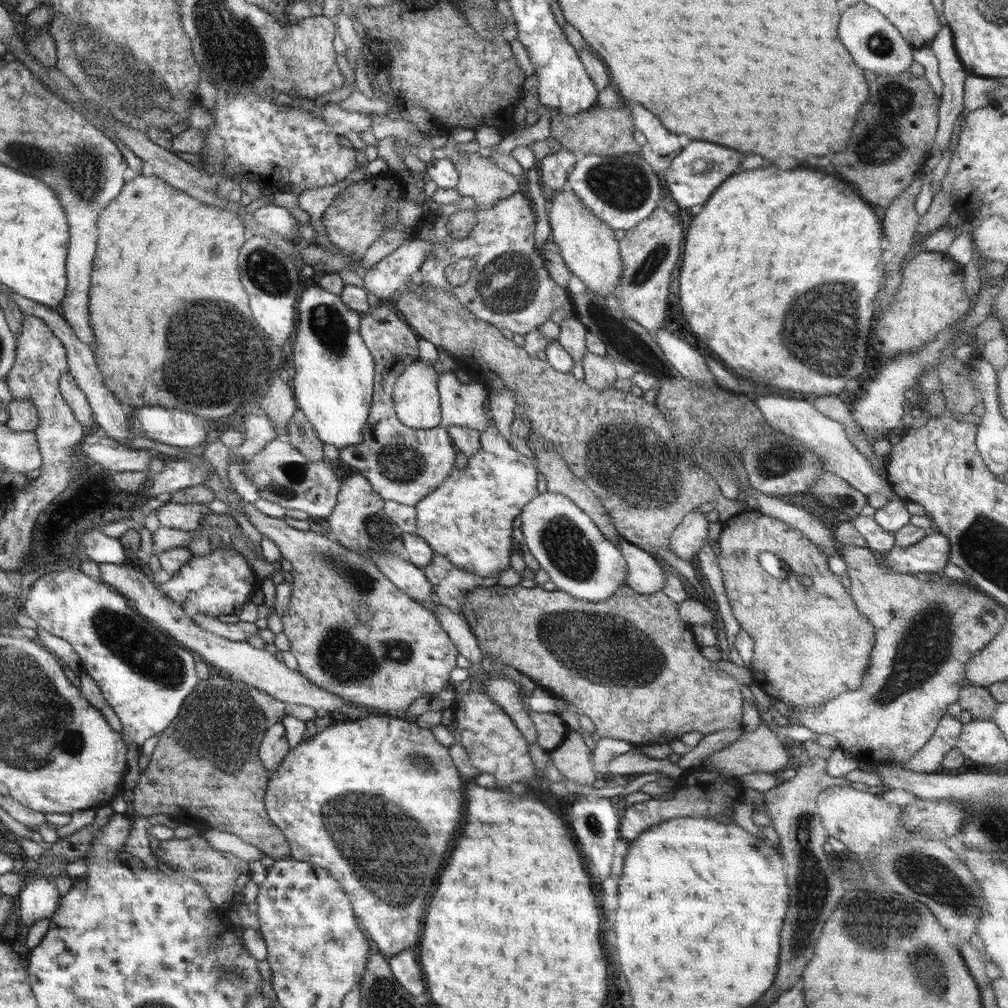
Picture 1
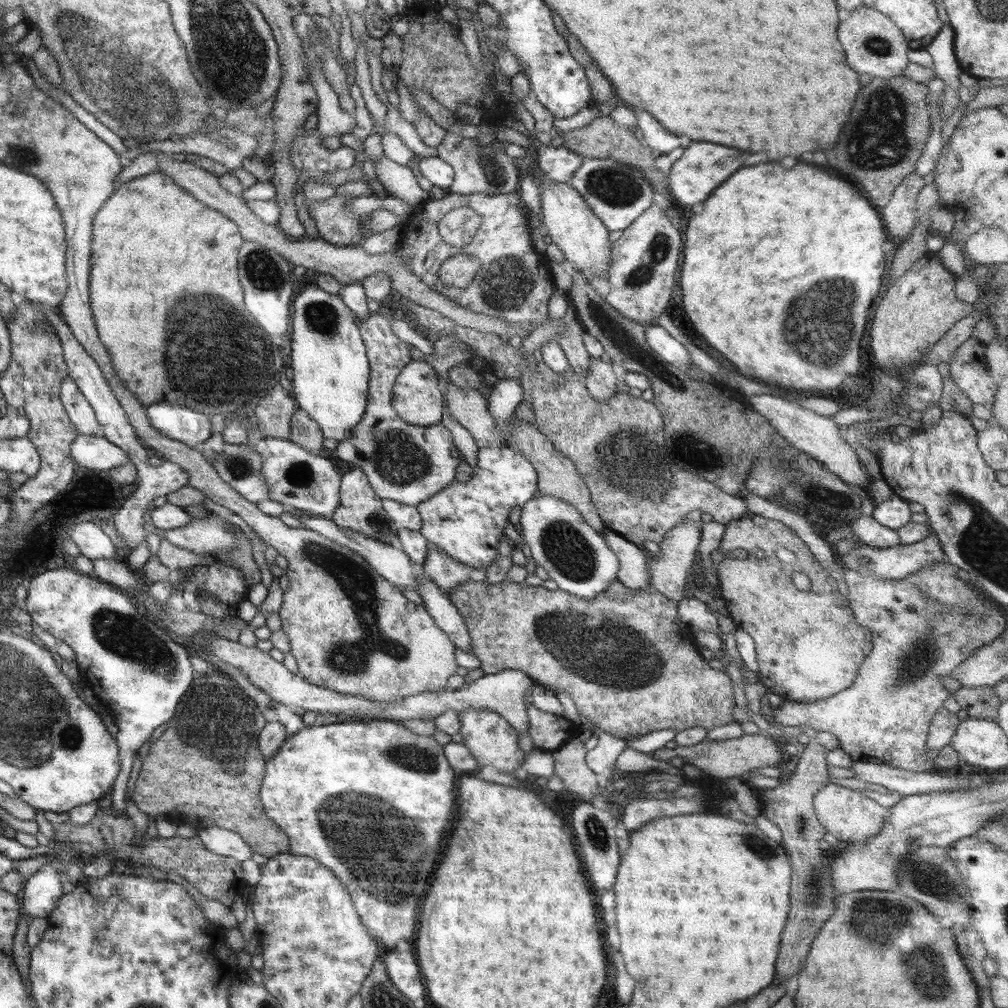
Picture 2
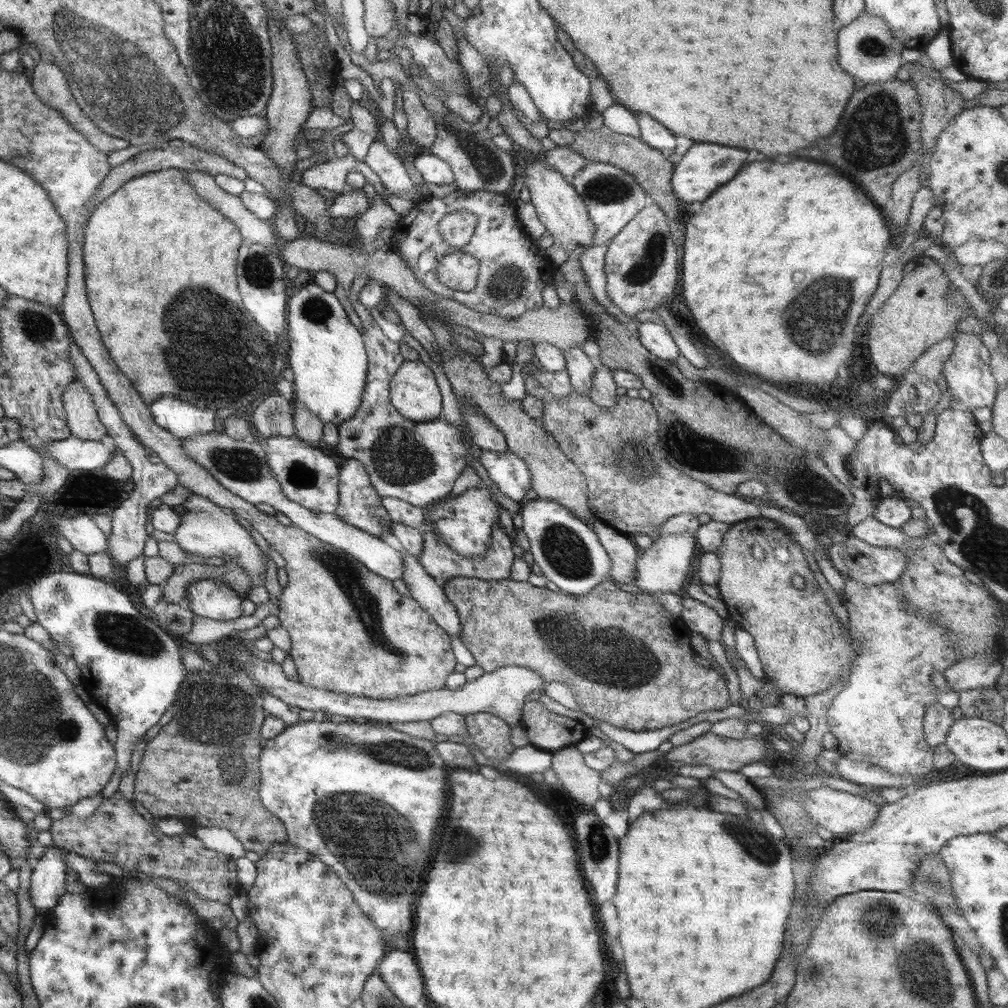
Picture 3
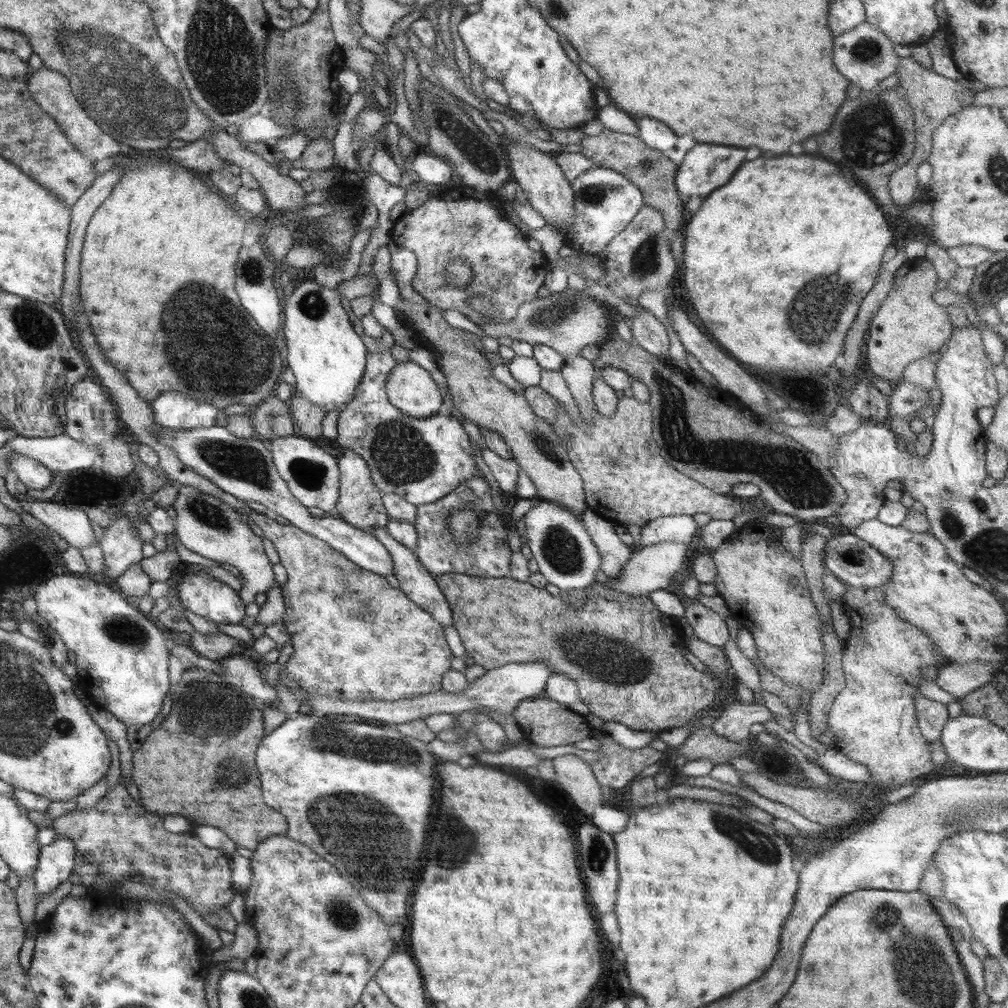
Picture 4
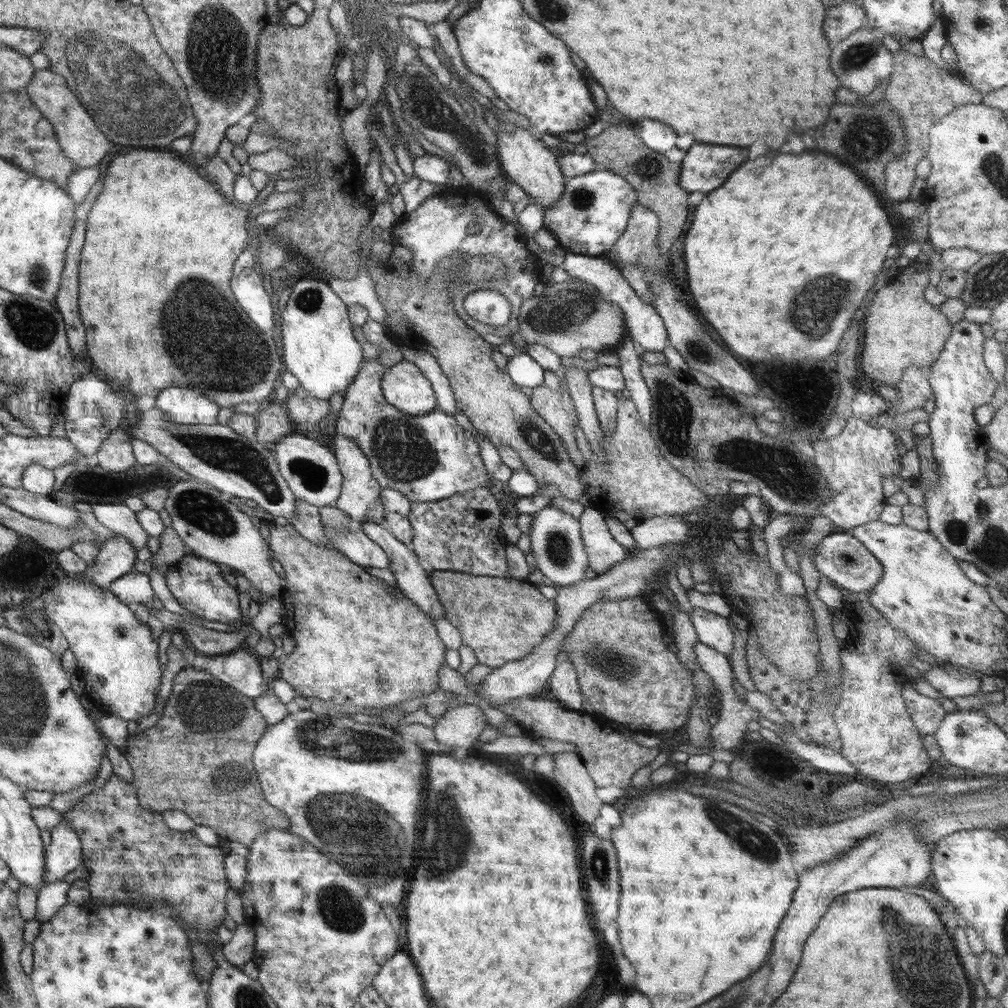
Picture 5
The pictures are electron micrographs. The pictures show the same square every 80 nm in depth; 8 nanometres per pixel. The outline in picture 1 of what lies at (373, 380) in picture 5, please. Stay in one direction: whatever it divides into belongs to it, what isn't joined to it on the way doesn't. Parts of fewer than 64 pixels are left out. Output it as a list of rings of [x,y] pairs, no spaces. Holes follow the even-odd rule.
[[[382,299],[377,307],[361,315],[359,333],[376,365],[372,402],[367,423],[363,426],[363,439],[354,446],[340,449],[339,457],[355,472],[363,474],[385,501],[415,506],[450,476],[455,468],[457,449],[446,427],[410,428],[397,417],[393,388],[400,373],[419,361],[418,335],[400,314],[397,315],[386,305],[387,300]]]

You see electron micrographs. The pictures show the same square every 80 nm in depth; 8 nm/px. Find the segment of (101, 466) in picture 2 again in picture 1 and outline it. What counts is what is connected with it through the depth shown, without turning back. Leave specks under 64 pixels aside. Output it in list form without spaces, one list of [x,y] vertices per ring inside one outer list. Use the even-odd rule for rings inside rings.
[[[86,433],[79,444],[79,452],[90,458],[94,464],[114,473],[124,471],[145,471],[152,459],[146,449],[131,449],[117,443],[102,433]]]

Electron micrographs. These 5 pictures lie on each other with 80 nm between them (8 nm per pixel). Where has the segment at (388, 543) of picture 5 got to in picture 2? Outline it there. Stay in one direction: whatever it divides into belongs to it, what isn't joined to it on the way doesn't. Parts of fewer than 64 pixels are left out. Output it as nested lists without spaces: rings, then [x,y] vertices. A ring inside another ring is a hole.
[[[427,577],[418,580],[417,594],[422,597],[422,607],[426,608],[430,617],[435,620],[437,626],[452,640],[455,648],[470,651],[470,635],[464,617],[452,605],[447,596],[442,594],[440,587],[432,583]]]

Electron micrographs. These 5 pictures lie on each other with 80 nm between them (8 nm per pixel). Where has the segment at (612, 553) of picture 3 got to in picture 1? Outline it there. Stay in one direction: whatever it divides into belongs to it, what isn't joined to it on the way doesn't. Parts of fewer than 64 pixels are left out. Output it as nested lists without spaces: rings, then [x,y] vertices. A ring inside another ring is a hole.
[[[622,537],[617,540],[616,545],[628,565],[626,586],[642,595],[662,592],[662,587],[666,584],[666,569],[662,559]]]

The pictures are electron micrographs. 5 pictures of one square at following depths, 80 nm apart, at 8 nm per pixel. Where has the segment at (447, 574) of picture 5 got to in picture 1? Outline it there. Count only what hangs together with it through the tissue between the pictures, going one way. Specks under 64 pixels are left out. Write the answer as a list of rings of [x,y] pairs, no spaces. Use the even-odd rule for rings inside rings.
[[[497,583],[492,587],[476,587],[474,590],[470,590],[466,594],[466,600],[464,600],[464,606],[462,606],[462,617],[468,621],[470,631],[476,636],[483,658],[488,658],[495,667],[495,670],[490,671],[490,674],[502,675],[503,666],[516,668],[521,674],[526,674],[528,678],[531,678],[536,685],[542,685],[565,702],[574,703],[577,709],[582,711],[584,716],[588,716],[595,724],[595,732],[598,736],[606,739],[626,740],[626,742],[634,746],[644,745],[650,741],[655,742],[663,734],[674,734],[678,738],[685,732],[696,731],[701,732],[704,736],[719,730],[732,730],[743,726],[744,698],[740,691],[741,684],[736,681],[735,677],[720,669],[716,662],[710,661],[702,655],[701,646],[696,642],[692,628],[680,618],[679,605],[673,602],[663,591],[642,595],[628,586],[622,586],[618,587],[612,598],[602,602],[590,603],[584,600],[577,600],[574,596],[557,589],[553,592],[548,592],[543,587],[526,588],[520,585],[506,587],[498,586]]]

